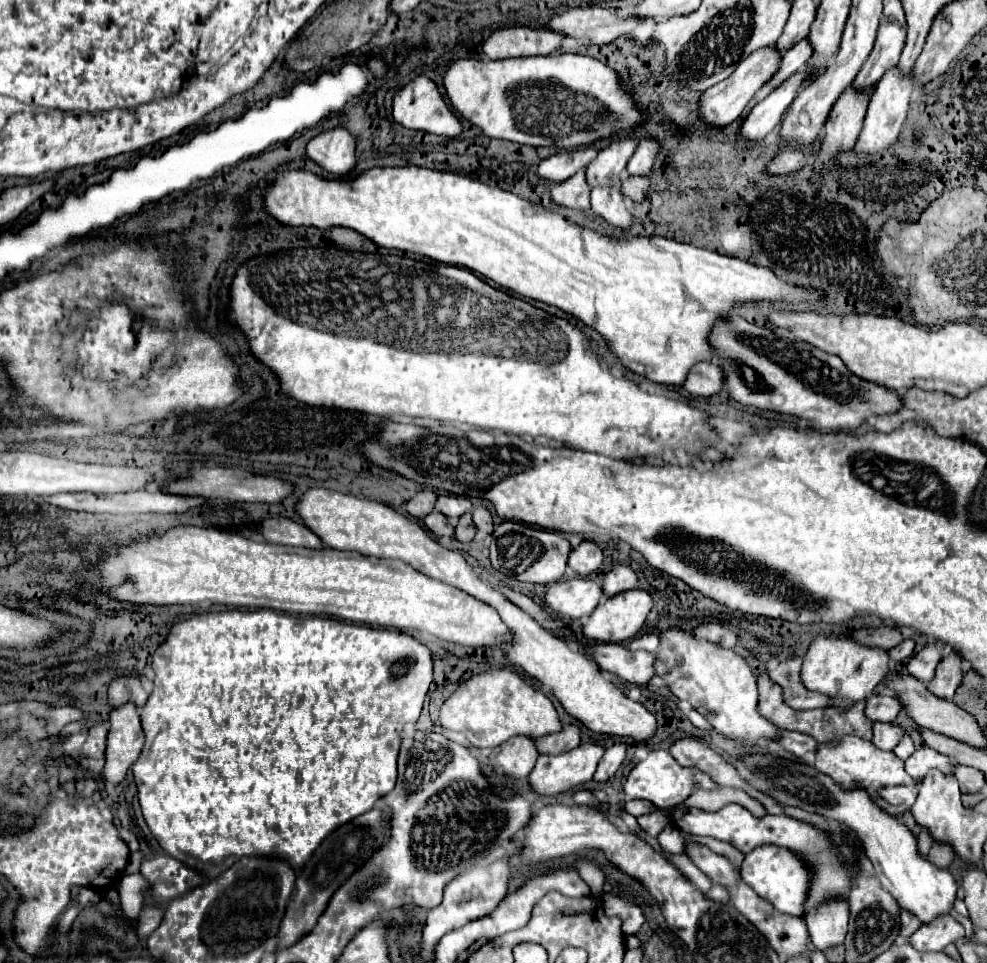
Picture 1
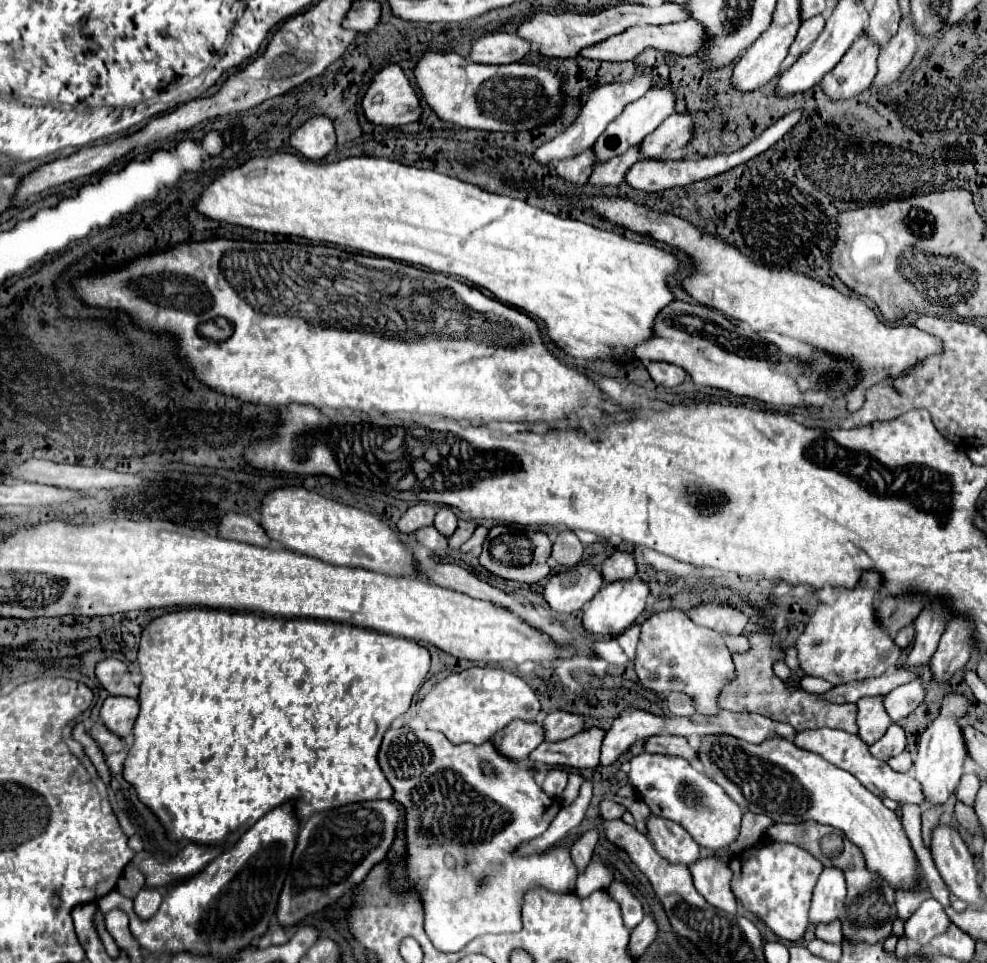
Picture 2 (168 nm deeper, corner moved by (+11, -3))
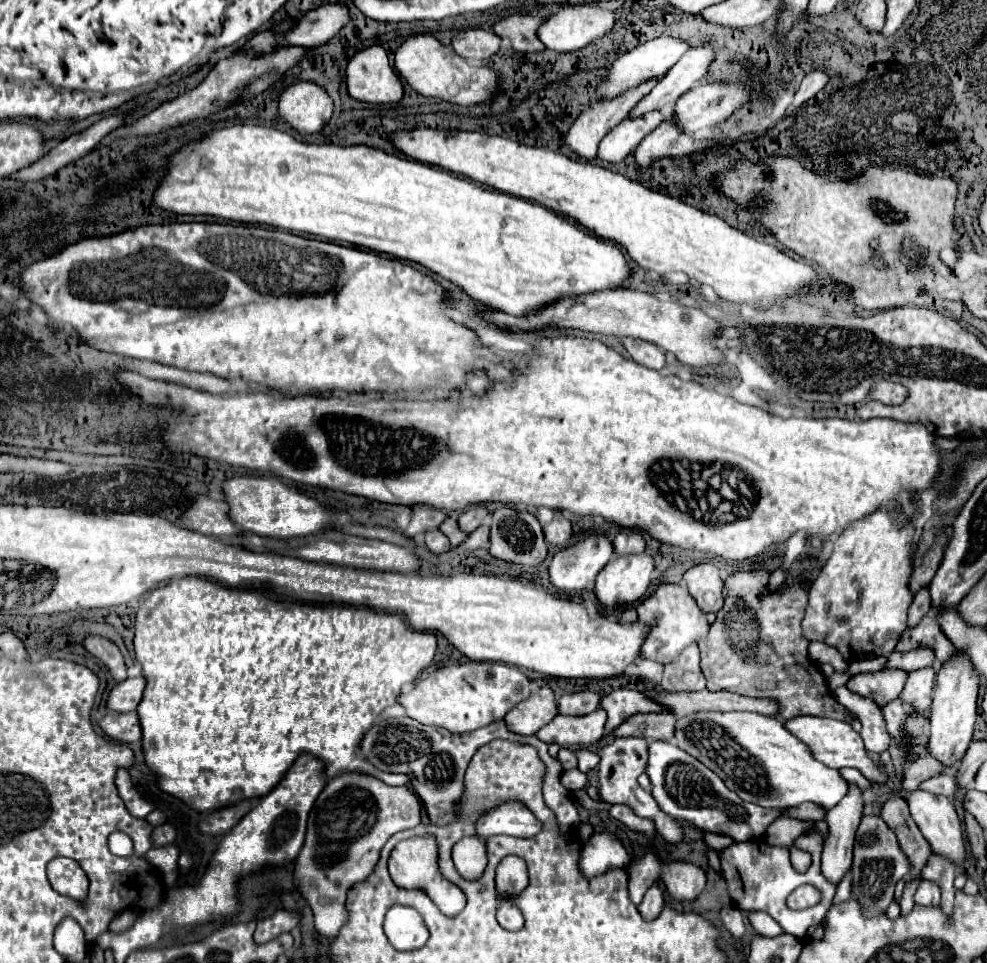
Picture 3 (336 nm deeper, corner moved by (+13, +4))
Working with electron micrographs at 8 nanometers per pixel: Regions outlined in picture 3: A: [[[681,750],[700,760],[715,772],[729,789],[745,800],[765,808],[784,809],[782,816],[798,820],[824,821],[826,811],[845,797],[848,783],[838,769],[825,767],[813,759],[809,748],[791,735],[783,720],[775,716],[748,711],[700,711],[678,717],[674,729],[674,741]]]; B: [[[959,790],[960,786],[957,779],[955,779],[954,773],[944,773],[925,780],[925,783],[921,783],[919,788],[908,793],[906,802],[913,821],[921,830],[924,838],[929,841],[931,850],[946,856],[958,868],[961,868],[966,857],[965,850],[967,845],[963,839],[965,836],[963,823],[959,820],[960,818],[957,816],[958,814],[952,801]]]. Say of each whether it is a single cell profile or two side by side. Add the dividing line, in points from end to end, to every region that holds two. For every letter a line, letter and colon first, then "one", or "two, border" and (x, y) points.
A: two, border (785, 810), (803, 801), (815, 801), (825, 811)
B: two, border (919, 788), (936, 793), (952, 799)

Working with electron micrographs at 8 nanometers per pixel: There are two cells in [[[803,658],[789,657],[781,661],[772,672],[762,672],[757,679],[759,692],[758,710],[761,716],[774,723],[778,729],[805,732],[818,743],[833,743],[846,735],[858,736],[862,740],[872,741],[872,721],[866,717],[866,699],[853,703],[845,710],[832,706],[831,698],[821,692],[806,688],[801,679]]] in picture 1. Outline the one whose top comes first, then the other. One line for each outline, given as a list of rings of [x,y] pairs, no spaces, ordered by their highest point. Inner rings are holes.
[[[789,657],[781,661],[772,672],[768,672],[772,682],[779,684],[783,690],[784,703],[789,704],[791,708],[800,710],[831,707],[831,698],[821,694],[821,692],[811,691],[802,683],[802,664],[803,658]]]
[[[767,671],[762,672],[759,677],[757,679],[757,689],[759,692],[758,710],[761,716],[767,717],[767,720],[773,722],[778,729],[805,732],[818,743],[833,743],[846,735],[854,735],[862,740],[872,741],[873,722],[866,717],[866,699],[853,703],[851,707],[845,710],[838,710],[833,706],[811,710],[795,709],[791,708],[789,704],[784,703],[783,690],[781,690],[779,684],[772,682]]]

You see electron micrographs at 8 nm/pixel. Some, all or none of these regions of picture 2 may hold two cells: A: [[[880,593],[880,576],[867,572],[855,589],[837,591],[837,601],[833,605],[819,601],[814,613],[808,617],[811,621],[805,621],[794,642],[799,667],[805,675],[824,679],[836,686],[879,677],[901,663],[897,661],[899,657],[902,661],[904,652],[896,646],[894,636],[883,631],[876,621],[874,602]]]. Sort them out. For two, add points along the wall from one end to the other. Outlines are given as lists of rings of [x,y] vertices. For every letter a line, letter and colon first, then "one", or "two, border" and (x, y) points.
A: one

